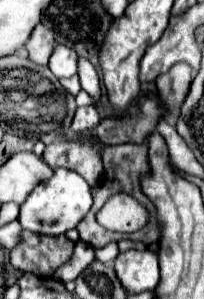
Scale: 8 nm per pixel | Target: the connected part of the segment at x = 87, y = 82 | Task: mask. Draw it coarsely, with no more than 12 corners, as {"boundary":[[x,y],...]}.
{"boundary":[[88,59],[78,61],[78,77],[82,89],[100,99],[98,73]]}

